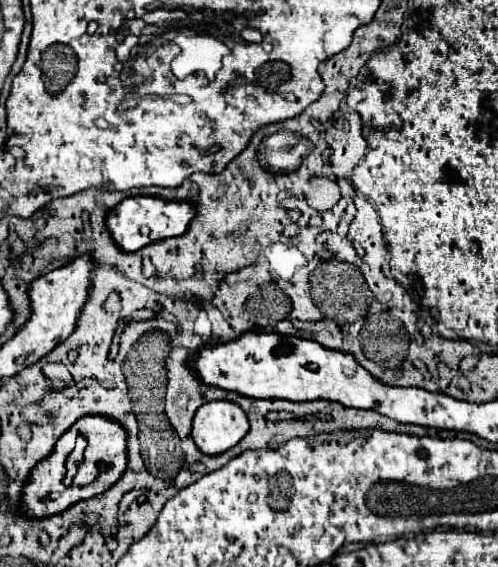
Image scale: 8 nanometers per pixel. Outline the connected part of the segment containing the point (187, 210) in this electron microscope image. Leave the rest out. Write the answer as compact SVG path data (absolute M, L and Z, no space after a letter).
M131 196L131 198L125 198L107 214L107 226L117 246L121 246L121 250L135 252L147 246L149 242L185 234L185 230L189 228L195 216L197 216L197 206L193 206L193 202L165 200L157 196Z

